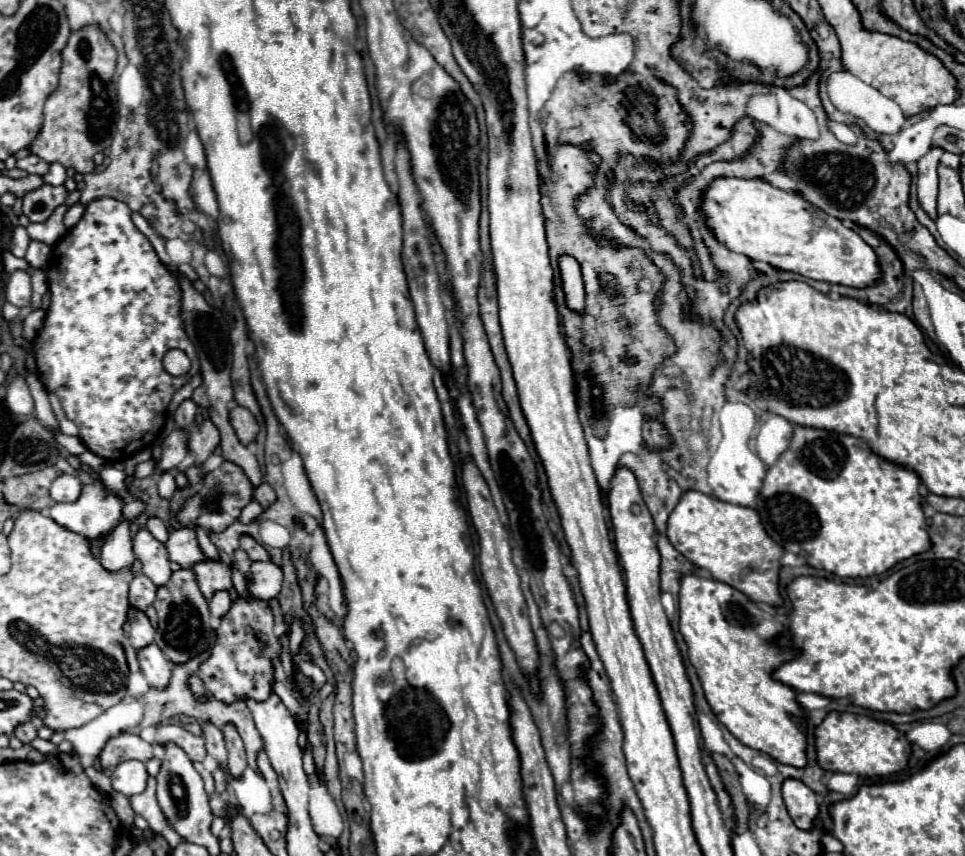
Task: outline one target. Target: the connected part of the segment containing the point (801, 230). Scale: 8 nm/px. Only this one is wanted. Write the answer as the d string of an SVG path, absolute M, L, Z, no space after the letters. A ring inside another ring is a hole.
M714 178L702 194L700 208L706 214L704 226L712 236L728 250L746 254L752 260L852 288L870 286L878 278L876 252L854 230L810 206L802 196L784 192L758 178Z

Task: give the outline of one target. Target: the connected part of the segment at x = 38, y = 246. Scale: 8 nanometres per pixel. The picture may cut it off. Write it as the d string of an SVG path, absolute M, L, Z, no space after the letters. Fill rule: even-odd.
M30 242L24 260L30 264L32 270L44 270L48 266L48 256L50 256L50 246L42 242Z

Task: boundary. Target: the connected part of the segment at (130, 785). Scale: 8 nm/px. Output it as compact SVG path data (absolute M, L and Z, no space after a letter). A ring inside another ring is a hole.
M126 760L118 764L112 772L112 788L124 796L140 794L146 788L146 766L138 760Z

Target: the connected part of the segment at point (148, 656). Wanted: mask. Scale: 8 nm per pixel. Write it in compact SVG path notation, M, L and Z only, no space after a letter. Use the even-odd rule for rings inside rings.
M150 644L146 646L146 650L140 650L138 662L148 680L148 686L156 690L164 690L168 686L172 674L172 662L166 662L166 656L162 654L162 650L158 650L158 646Z

